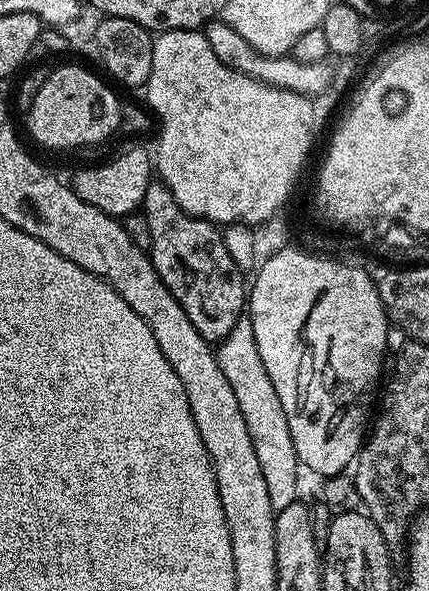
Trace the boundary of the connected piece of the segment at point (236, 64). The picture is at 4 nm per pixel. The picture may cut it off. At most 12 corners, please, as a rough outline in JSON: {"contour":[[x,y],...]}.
{"contour":[[210,20],[203,32],[215,59],[271,87],[312,99],[328,87],[328,60],[255,51],[235,27]]}

